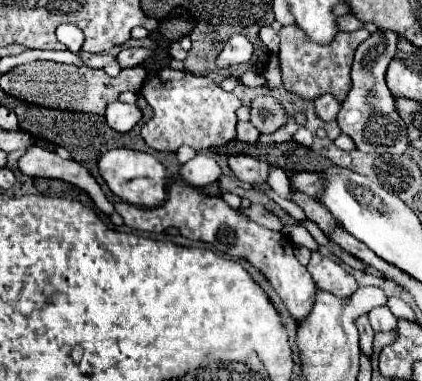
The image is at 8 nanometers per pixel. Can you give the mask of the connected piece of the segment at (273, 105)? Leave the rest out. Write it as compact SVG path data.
M259 94L251 100L251 124L261 132L261 134L273 134L275 130L283 128L287 120L291 118L285 106L275 100L273 96Z

